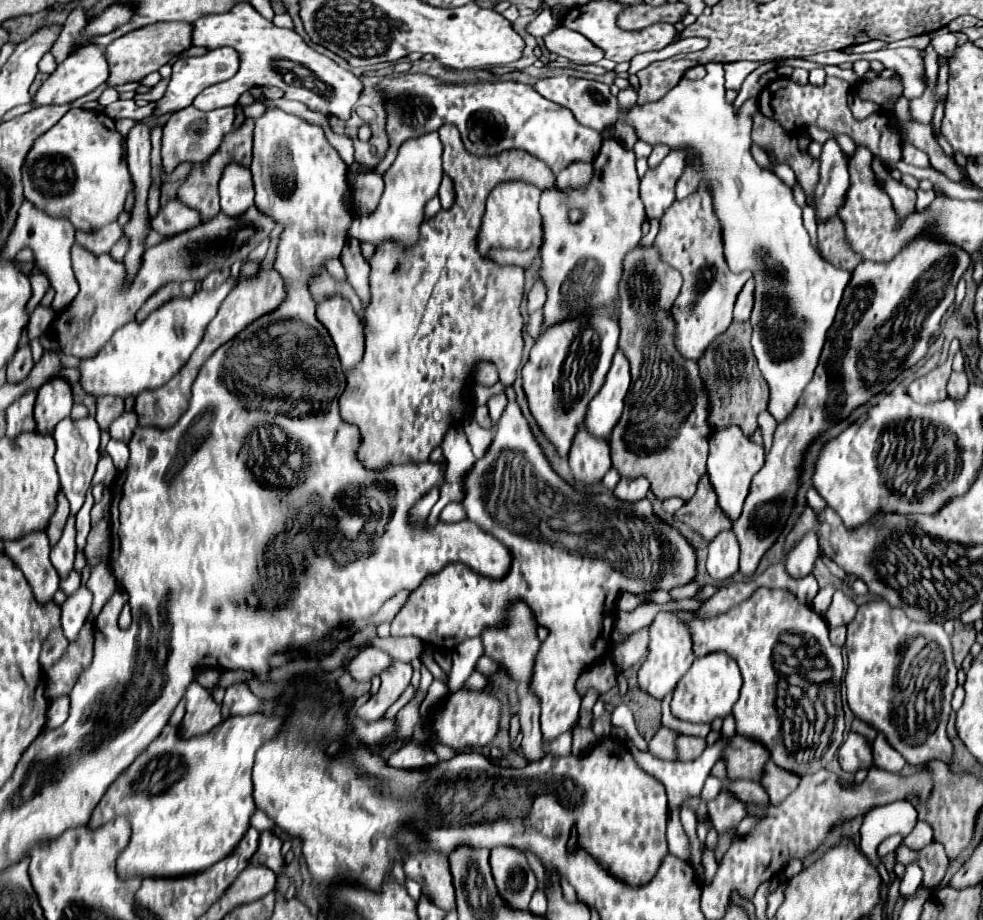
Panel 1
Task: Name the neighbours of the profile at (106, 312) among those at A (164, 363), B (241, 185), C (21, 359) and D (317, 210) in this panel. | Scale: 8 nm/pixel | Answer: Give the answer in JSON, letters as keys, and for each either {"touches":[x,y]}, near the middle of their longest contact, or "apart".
{"A":{"touches":[108,340]},"B":{"touches":[238,215]},"C":"apart","D":{"touches":[265,214]}}

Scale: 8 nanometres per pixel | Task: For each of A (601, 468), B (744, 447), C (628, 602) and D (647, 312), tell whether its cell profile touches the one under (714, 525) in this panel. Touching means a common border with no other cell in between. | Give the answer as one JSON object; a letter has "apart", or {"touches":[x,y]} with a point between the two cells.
{"A":"apart","B":{"touches":[716,499]},"C":"apart","D":{"touches":[696,488]}}

